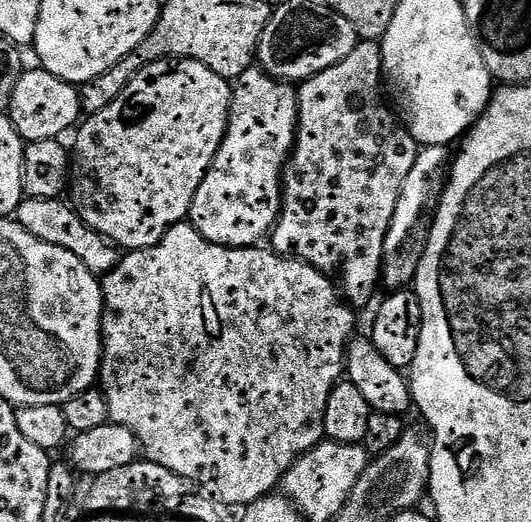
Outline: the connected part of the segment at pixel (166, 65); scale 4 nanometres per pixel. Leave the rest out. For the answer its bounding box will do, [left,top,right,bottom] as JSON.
[69,58,233,252]

